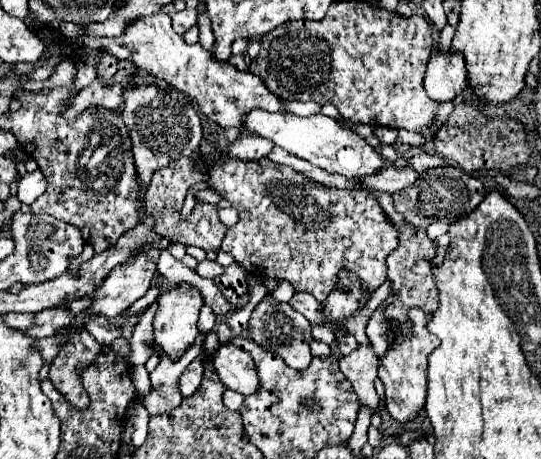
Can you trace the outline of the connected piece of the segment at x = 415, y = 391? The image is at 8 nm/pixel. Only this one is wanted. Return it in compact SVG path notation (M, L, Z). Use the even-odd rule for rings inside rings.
M411 309L409 319L413 323L413 337L407 339L399 335L397 343L387 349L385 357L379 359L379 379L385 383L387 411L399 423L409 423L423 411L427 397L427 357L439 347L439 339L427 331L427 315L421 309Z

